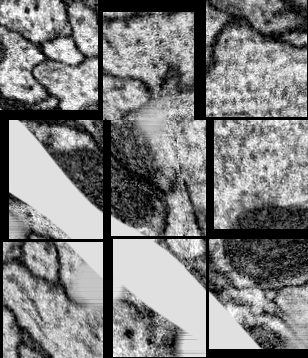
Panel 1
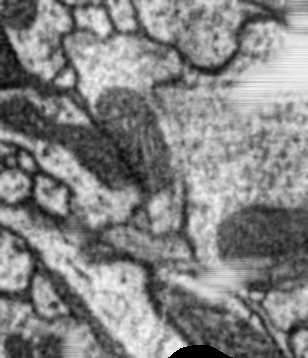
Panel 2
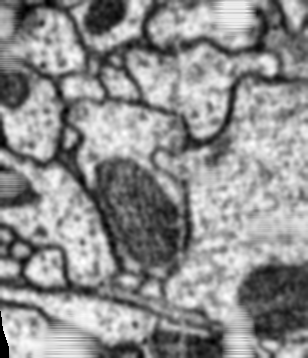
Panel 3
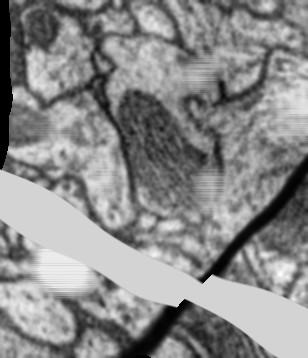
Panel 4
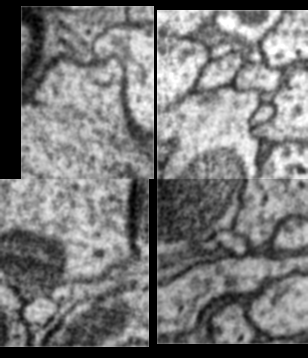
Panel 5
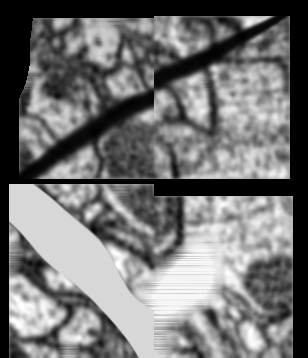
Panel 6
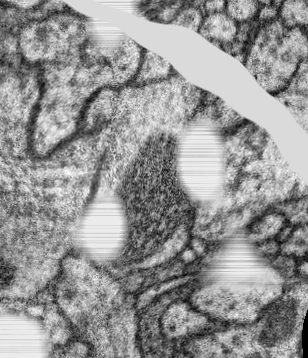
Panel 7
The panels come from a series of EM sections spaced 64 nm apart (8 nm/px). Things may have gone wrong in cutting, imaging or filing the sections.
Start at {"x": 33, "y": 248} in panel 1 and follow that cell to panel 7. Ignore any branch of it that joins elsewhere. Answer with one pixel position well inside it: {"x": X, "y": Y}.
{"x": 269, "y": 226}

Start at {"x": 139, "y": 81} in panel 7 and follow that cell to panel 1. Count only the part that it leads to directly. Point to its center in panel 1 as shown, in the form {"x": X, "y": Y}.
{"x": 87, "y": 34}

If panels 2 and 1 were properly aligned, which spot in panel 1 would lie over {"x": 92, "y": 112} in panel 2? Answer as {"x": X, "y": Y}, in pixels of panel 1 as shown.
{"x": 92, "y": 139}

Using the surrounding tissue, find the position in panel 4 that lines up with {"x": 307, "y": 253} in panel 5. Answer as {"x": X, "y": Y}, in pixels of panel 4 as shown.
{"x": 23, "y": 260}

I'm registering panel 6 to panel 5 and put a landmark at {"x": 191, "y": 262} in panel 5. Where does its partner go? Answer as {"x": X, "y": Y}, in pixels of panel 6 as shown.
{"x": 140, "y": 241}

